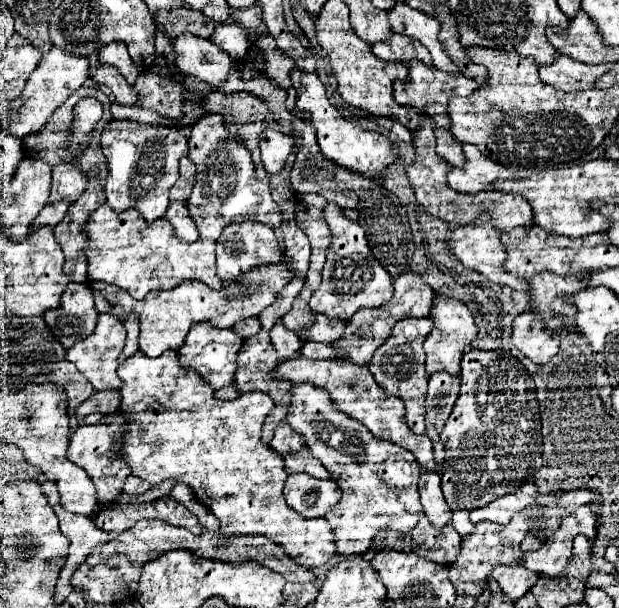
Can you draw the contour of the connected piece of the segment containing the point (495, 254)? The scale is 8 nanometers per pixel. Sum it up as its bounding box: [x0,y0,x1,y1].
[448,215,529,292]

